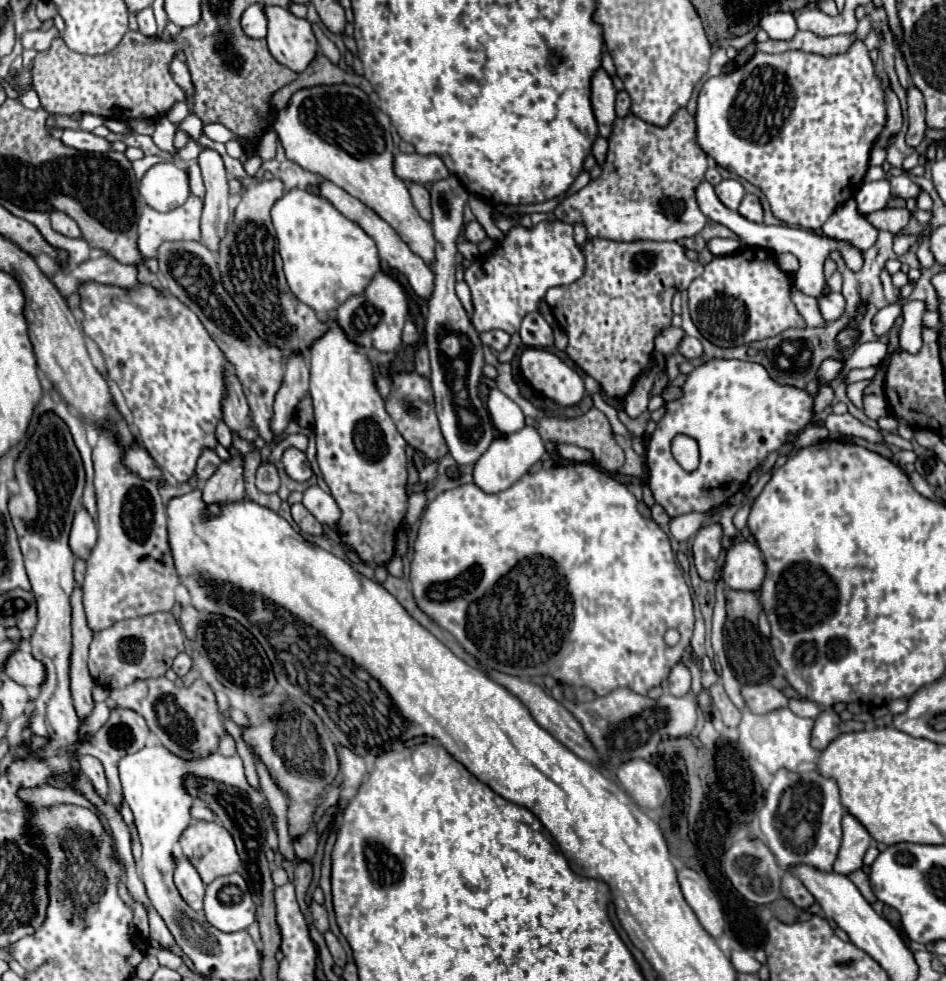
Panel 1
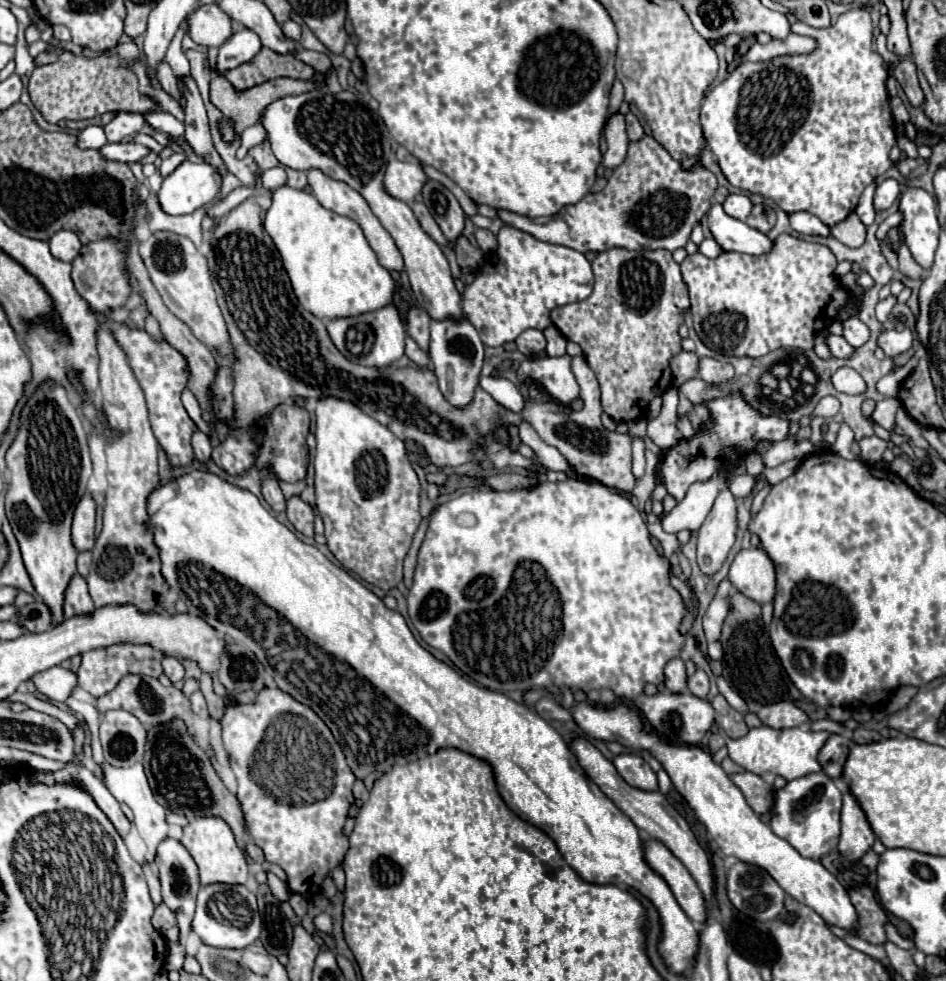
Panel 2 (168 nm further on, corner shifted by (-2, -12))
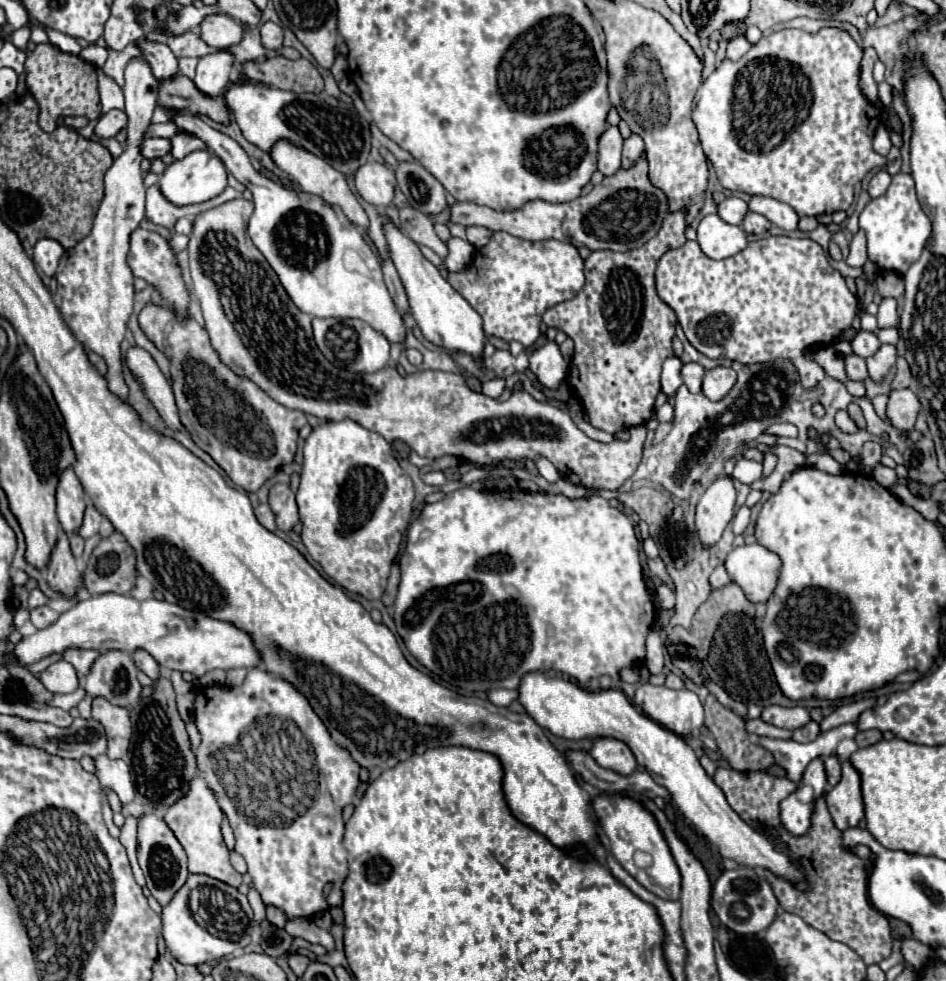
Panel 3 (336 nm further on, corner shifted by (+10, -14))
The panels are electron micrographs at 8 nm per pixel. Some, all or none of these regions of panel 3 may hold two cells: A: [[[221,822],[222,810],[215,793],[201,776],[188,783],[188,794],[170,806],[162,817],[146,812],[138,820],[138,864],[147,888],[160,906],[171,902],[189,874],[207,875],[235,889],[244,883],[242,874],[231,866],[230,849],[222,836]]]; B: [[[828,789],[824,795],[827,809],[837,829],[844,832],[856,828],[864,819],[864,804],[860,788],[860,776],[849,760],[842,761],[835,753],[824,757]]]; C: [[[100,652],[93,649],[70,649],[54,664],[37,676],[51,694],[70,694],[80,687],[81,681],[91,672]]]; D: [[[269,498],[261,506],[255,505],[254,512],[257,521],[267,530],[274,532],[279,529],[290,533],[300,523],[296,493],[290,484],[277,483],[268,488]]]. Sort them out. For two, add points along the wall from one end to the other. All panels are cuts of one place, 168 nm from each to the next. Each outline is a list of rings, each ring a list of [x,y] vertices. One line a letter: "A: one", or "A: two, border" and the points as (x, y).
A: two, border (162, 817), (164, 823), (184, 850), (187, 859), (187, 871), (189, 873)
B: two, border (841, 760), (840, 777), (829, 788)
C: two, border (62, 659), (74, 669), (80, 682)
D: two, border (266, 500), (274, 516), (276, 528)

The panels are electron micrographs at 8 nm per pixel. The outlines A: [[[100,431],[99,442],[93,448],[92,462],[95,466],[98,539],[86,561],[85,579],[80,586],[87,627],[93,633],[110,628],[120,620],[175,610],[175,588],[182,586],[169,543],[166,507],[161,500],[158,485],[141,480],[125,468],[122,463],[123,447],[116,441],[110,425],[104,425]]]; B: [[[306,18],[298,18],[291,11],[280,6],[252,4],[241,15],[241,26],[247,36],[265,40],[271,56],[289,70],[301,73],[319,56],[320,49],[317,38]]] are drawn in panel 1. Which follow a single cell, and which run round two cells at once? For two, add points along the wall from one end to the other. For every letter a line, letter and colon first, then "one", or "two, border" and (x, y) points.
A: one
B: two, border (265, 5), (264, 10), (267, 17), (265, 39)

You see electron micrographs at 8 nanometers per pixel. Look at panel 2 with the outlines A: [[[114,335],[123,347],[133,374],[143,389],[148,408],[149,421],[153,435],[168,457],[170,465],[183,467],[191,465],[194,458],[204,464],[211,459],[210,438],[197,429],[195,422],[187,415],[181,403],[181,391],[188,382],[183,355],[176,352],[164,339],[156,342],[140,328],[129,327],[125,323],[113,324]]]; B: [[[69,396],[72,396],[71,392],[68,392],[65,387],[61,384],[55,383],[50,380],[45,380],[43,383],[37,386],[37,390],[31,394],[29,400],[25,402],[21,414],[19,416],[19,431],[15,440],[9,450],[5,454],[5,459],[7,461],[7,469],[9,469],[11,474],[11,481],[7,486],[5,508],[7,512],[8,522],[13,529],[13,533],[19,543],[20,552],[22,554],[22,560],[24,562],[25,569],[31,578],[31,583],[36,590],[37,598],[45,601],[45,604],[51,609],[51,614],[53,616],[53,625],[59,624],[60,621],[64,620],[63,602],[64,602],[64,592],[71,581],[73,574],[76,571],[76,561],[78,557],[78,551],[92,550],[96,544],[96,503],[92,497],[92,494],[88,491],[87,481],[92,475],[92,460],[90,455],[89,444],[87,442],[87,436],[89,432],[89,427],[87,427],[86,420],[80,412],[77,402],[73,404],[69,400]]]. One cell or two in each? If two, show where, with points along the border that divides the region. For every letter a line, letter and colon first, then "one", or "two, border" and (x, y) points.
A: two, border (196, 428), (190, 435), (194, 457)
B: two, border (87, 491), (76, 502), (71, 518), (71, 541), (78, 550)

